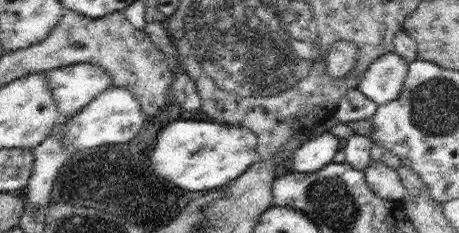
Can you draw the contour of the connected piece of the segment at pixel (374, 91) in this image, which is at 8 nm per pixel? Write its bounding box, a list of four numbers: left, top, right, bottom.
[357,52,410,107]

